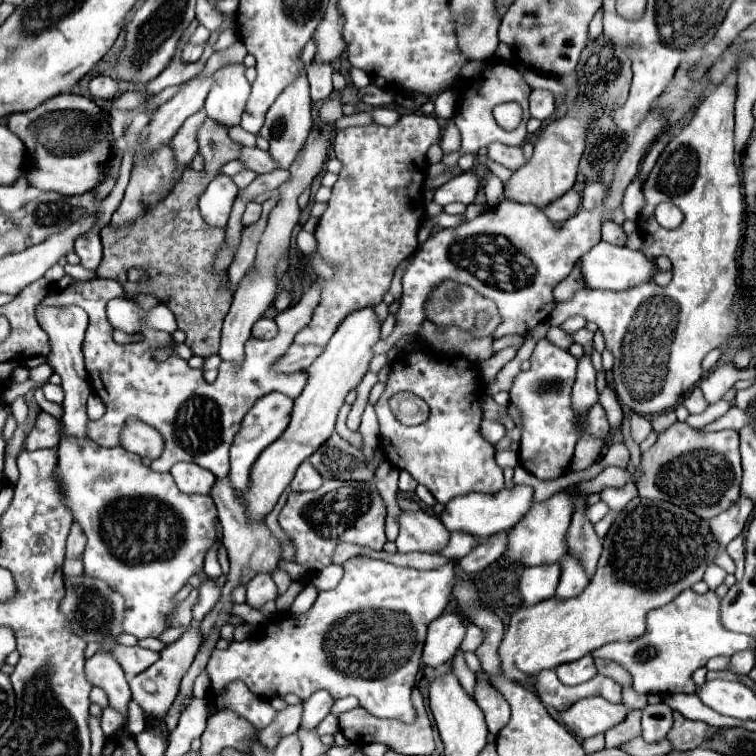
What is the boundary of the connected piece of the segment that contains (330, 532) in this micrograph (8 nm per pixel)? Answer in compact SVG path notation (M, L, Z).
M325 481L317 491L289 493L285 507L279 513L279 525L287 533L295 557L293 561L309 571L321 571L331 565L331 555L337 543L357 543L381 551L387 543L385 537L387 509L373 481Z

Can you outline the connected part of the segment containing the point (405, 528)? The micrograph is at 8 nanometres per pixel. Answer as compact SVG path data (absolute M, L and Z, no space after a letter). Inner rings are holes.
M421 509L401 511L397 523L399 523L399 537L395 543L401 553L409 553L409 551L437 553L439 547L447 543L449 531L441 523L441 519Z

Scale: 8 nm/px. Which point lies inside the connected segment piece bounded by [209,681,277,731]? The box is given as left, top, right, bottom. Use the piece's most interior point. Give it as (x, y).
(236, 698)

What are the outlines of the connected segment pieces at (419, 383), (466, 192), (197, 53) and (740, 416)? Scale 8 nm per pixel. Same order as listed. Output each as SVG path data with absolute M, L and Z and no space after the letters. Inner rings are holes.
M403 351L399 353L393 363L391 363L391 373L385 383L385 391L381 399L375 405L379 425L381 425L381 449L391 465L397 469L409 471L417 483L425 485L433 497L439 503L449 503L453 495L461 495L461 491L501 491L503 489L503 469L495 463L495 447L485 441L479 433L479 425L483 421L483 411L481 411L481 391L483 383L479 377L477 367L465 359L465 357L453 357L453 355L437 355L433 351ZM397 391L411 391L419 395L431 409L431 415L425 423L415 425L415 427L405 427L401 425L391 409L387 399L397 393Z
M461 173L457 177L453 177L449 183L445 183L443 187L439 187L435 193L433 193L433 201L441 207L453 203L453 201L459 201L459 203L473 203L475 195L477 195L477 189L479 189L479 177L475 173Z
M207 41L201 43L201 45L185 45L181 57L183 57L185 61L189 61L189 63L195 63L195 61L199 61L199 57L203 55L205 47L207 47Z
M731 407L723 417L705 425L701 431L721 431L721 429L737 429L739 431L743 425L747 425L747 413L737 407Z

